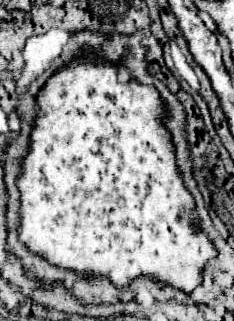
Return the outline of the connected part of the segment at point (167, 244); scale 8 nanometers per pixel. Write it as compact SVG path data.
M78 51L72 61L68 61L64 67L56 69L50 79L42 85L42 89L36 95L38 115L32 125L30 133L30 149L28 155L20 159L20 175L16 177L16 187L20 191L20 231L18 238L22 243L27 244L29 251L33 251L42 257L46 257L51 265L63 267L84 275L86 281L104 277L118 289L128 289L130 281L138 277L152 279L158 285L172 285L178 291L192 295L192 291L202 283L204 269L210 259L218 257L218 249L212 243L212 239L202 231L196 215L196 203L192 193L184 185L184 177L176 163L176 145L168 143L170 129L166 127L168 121L168 105L160 97L160 91L152 85L142 85L140 81L132 79L128 83L118 83L118 71L120 63L104 61L98 53L84 55L84 51Z

